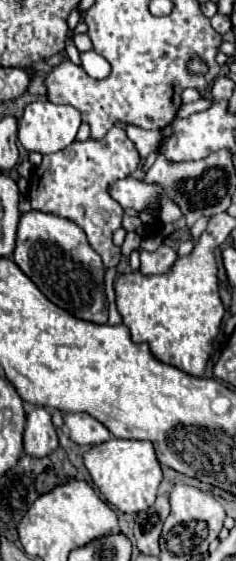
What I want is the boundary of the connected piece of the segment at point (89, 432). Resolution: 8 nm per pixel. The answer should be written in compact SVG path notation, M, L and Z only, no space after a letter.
M67 413L65 427L69 429L71 439L79 445L99 445L111 437L109 429L87 413Z

